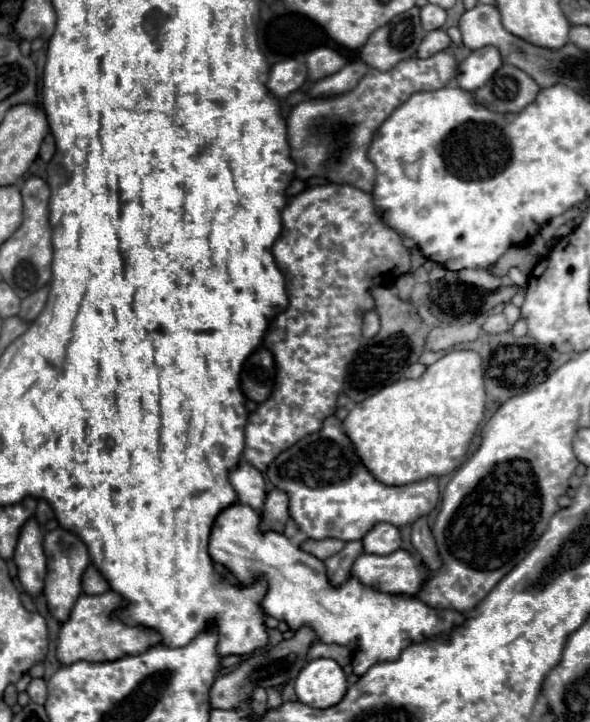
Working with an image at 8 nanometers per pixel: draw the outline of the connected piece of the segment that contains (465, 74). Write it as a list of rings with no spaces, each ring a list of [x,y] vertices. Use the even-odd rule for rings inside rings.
[[[485,47],[481,51],[473,51],[461,65],[457,83],[465,91],[475,91],[475,87],[483,87],[487,79],[501,67],[501,55],[497,47]]]

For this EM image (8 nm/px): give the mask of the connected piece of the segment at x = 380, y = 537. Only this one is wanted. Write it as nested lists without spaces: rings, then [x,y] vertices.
[[[377,523],[363,537],[363,547],[365,547],[365,553],[389,555],[401,547],[401,533],[391,523]]]

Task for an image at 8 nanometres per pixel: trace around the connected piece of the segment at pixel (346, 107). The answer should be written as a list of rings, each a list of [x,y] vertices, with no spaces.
[[[445,51],[435,53],[429,59],[411,57],[411,59],[405,59],[403,63],[397,63],[391,71],[385,71],[385,73],[369,69],[361,77],[357,87],[347,95],[337,95],[337,97],[329,97],[329,99],[307,99],[307,101],[299,103],[287,117],[287,139],[289,139],[289,147],[291,147],[291,159],[297,165],[295,175],[301,179],[325,177],[333,183],[349,183],[353,187],[359,187],[361,191],[371,191],[373,183],[375,183],[375,167],[367,159],[367,147],[371,145],[373,133],[413,93],[437,91],[437,89],[445,87],[447,81],[453,77],[455,67],[457,67],[457,63],[455,63],[453,55],[449,55]]]

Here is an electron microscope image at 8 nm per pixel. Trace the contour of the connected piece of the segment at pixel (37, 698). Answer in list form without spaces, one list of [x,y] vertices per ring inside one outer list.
[[[33,679],[27,687],[27,693],[29,693],[31,703],[45,705],[45,701],[47,701],[47,683],[43,679]]]

